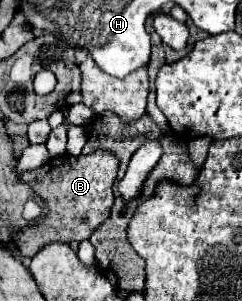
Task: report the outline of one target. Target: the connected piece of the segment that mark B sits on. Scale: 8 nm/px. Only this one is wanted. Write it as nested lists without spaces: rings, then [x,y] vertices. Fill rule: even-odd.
[[[94,151],[90,155],[70,155],[64,153],[60,157],[54,157],[46,161],[42,167],[26,171],[22,175],[22,181],[26,181],[48,205],[50,213],[42,223],[36,223],[30,227],[30,231],[24,231],[18,237],[18,251],[24,257],[34,257],[42,247],[54,241],[70,243],[70,241],[84,241],[88,239],[108,217],[114,203],[112,185],[116,181],[118,173],[118,157],[114,157],[110,151]]]

